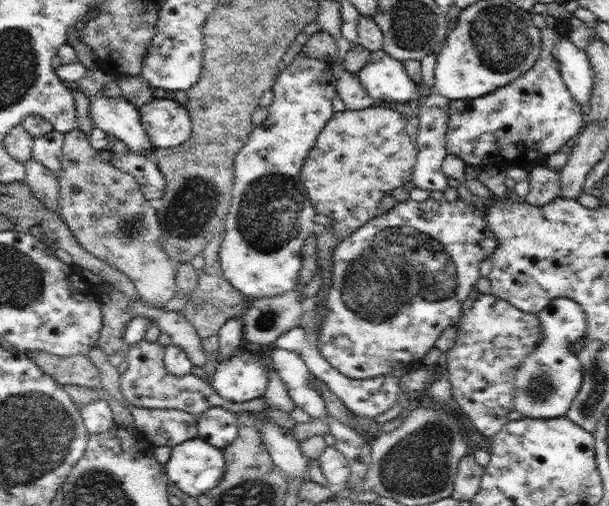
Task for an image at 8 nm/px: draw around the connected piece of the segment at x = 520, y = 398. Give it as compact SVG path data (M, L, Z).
M568 298L552 299L537 314L542 326L542 339L516 371L513 409L526 418L559 418L568 413L582 385L584 370L572 351L572 342L584 336L586 314L580 304Z

